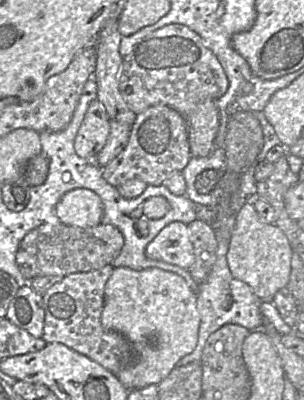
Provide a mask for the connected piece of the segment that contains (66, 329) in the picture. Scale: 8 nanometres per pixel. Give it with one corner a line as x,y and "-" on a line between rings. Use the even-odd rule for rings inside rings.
110,264
97,270
72,273
63,277
59,282
48,289
43,295
45,320
41,338
47,344
54,342
64,344
72,350
87,356
92,361
100,364
116,375
132,362
135,352
133,346
123,335
112,330
107,330
103,328
101,324
105,285
112,274
113,268
114,267

